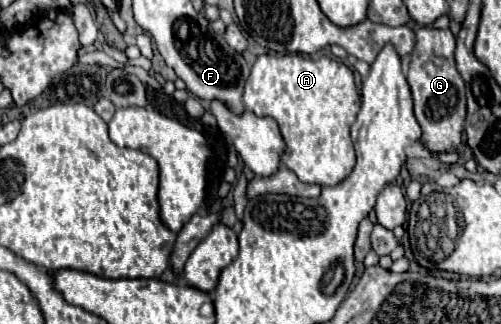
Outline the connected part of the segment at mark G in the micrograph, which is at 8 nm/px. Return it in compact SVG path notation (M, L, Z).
M431 26L415 30L417 44L407 62L407 82L415 102L415 118L423 128L421 142L431 152L449 152L461 144L465 120L465 82L455 68L455 36Z

